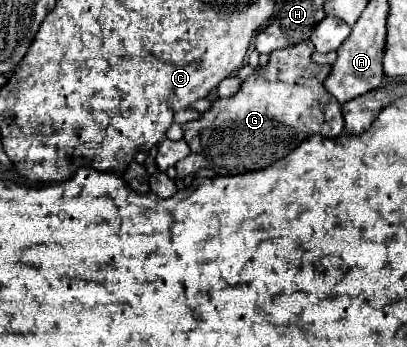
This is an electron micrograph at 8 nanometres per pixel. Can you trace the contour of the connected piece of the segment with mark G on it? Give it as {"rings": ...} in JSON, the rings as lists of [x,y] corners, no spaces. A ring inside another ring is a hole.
{"rings":[[[302,42],[302,46],[292,46],[290,50],[272,52],[270,62],[246,78],[238,94],[214,100],[212,108],[204,112],[200,120],[184,124],[184,140],[192,148],[192,154],[178,162],[176,180],[184,180],[188,174],[208,168],[208,162],[214,160],[228,162],[218,164],[218,170],[230,176],[246,174],[288,156],[312,134],[324,138],[340,136],[344,128],[340,104],[324,88],[330,66],[314,64],[310,60],[312,50],[312,42]]]}

